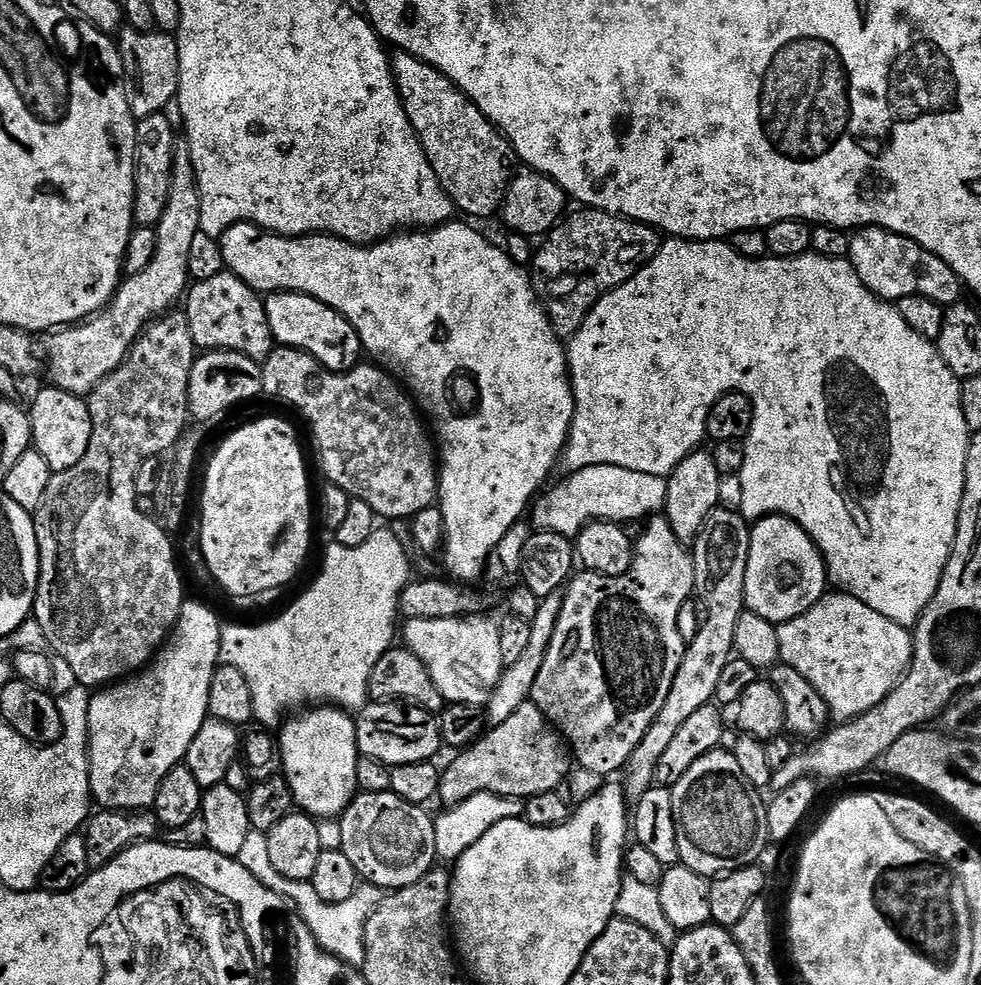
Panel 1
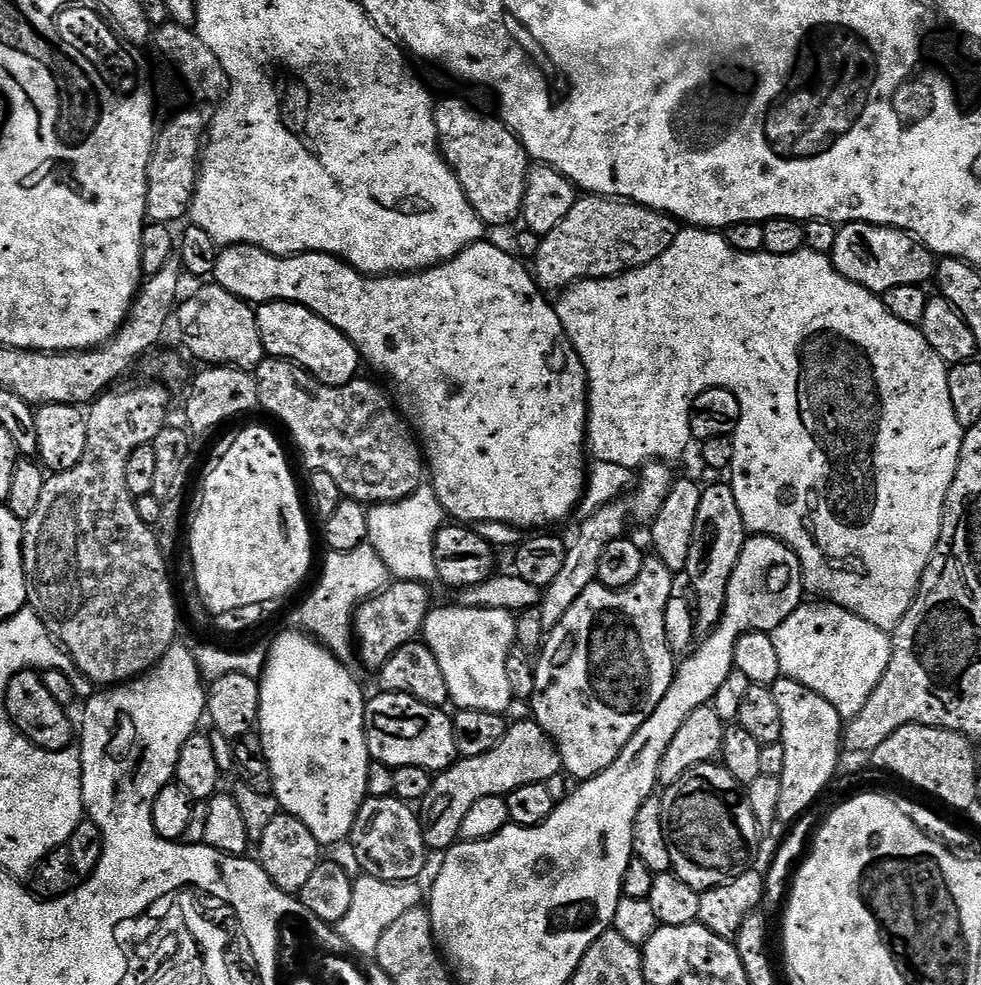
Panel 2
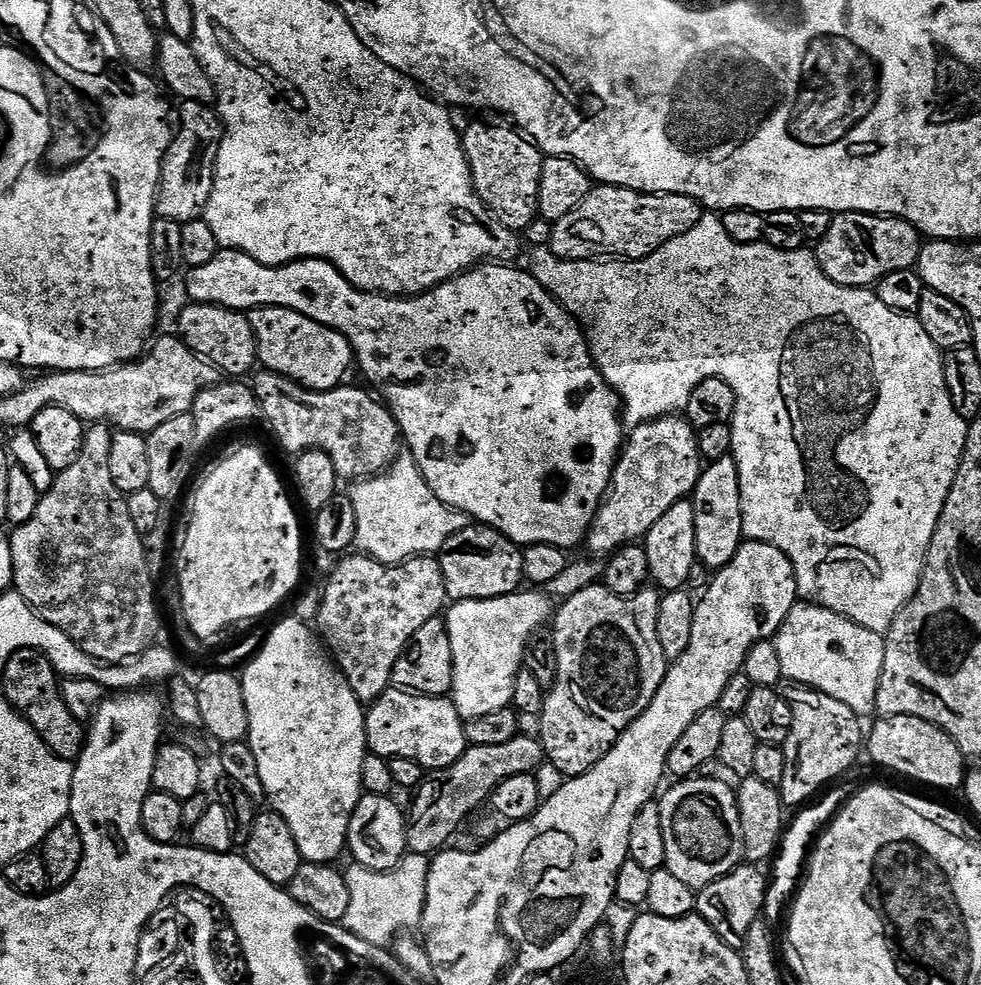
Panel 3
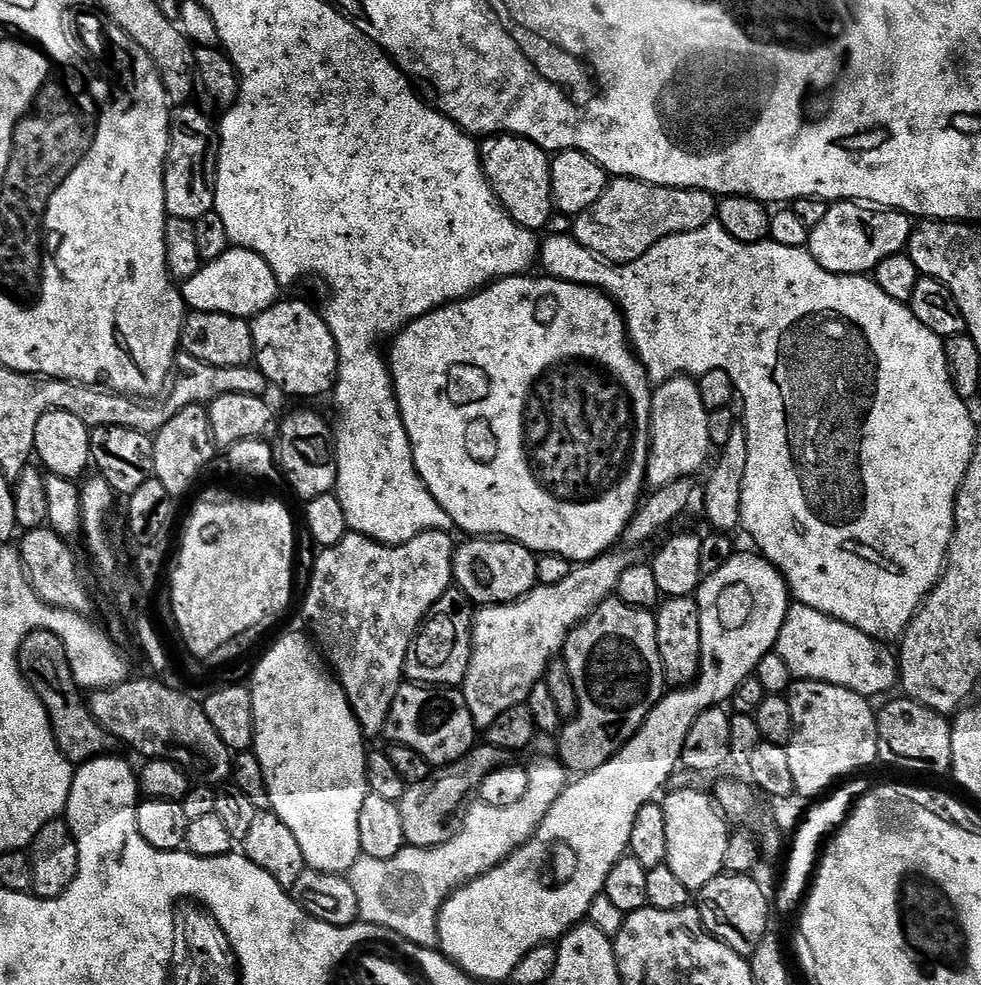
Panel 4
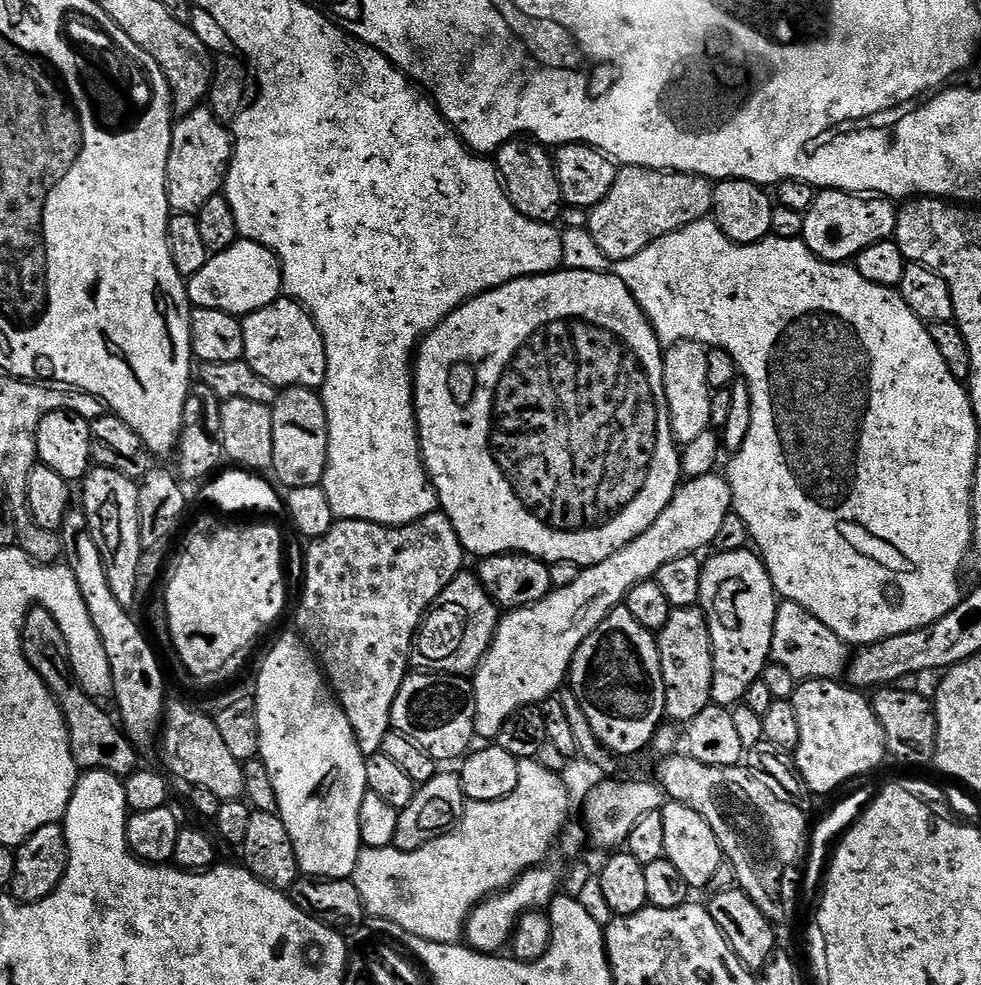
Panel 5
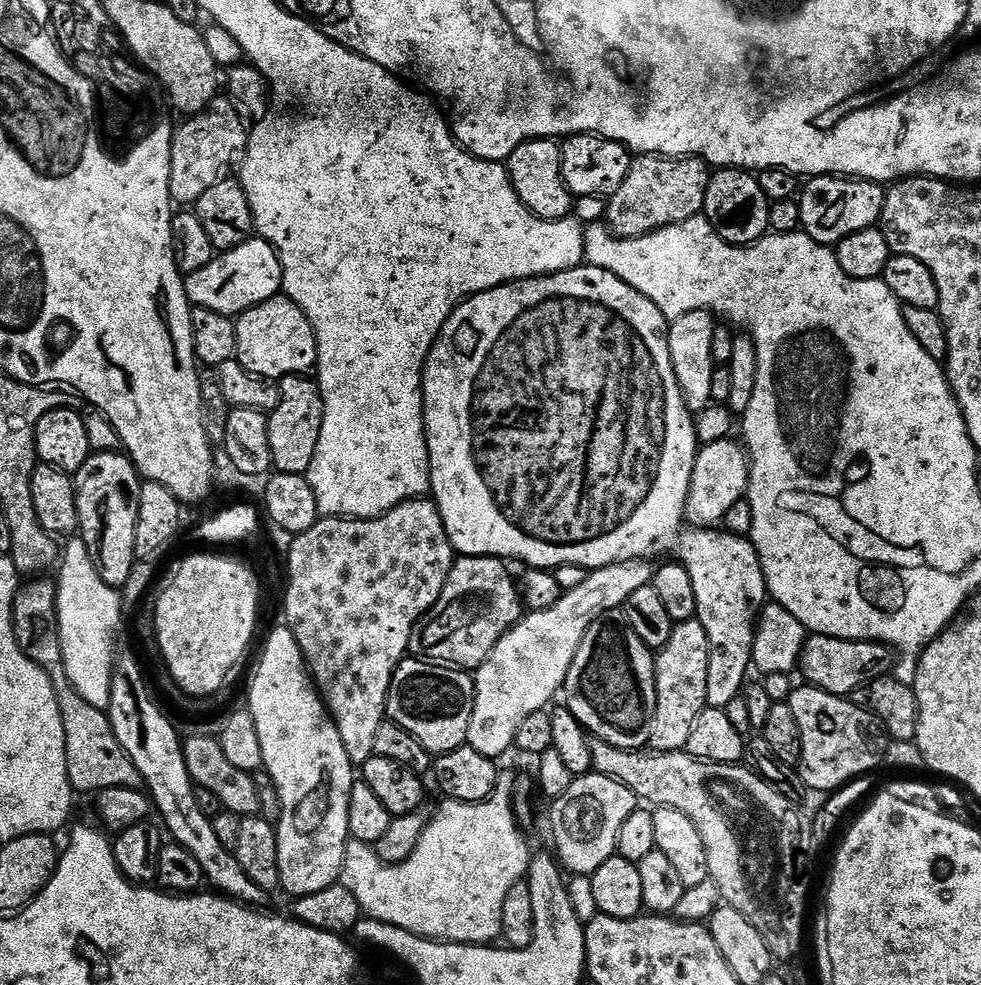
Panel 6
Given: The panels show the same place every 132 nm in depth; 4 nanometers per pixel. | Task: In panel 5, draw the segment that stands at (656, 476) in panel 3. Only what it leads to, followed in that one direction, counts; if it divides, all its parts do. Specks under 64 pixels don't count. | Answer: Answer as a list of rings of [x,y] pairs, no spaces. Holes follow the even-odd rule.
[[[694,340],[671,345],[664,353],[664,389],[670,414],[670,426],[677,445],[694,442],[694,438],[712,428],[710,402],[714,389],[706,382],[708,348]]]

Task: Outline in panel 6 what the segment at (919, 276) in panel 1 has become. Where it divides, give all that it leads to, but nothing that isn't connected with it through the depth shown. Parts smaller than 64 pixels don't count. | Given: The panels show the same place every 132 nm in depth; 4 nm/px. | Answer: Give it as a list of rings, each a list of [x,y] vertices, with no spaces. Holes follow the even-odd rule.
[[[814,176],[803,185],[798,196],[800,227],[814,242],[835,246],[850,234],[879,225],[884,209],[883,183],[838,176]]]

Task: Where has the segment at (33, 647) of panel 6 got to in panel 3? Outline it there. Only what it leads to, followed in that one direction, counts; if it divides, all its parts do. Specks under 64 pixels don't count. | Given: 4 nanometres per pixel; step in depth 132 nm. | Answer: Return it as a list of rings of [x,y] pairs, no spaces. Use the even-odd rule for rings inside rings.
[[[38,648],[18,650],[8,659],[2,680],[2,691],[8,695],[8,701],[24,719],[31,722],[52,753],[63,760],[79,760],[86,743],[86,728],[81,720],[70,714],[70,706],[64,701],[61,677],[50,658]]]

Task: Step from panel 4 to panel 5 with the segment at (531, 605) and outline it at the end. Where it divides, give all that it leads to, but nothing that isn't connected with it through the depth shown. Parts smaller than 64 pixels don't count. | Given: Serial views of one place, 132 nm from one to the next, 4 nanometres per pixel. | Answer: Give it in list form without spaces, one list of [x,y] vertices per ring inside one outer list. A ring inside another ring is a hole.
[[[713,474],[699,476],[693,480],[685,479],[676,489],[676,496],[658,514],[654,526],[646,530],[634,542],[630,542],[618,554],[606,558],[606,562],[598,562],[585,567],[580,576],[574,579],[565,588],[557,588],[548,593],[542,602],[533,604],[531,608],[517,608],[509,611],[496,625],[496,636],[492,639],[492,645],[488,648],[480,662],[480,667],[474,673],[474,691],[476,693],[476,736],[481,741],[495,741],[500,733],[502,722],[510,718],[520,708],[539,705],[549,699],[553,694],[561,691],[566,677],[569,675],[572,659],[580,649],[580,644],[589,636],[597,626],[603,622],[615,608],[621,607],[628,591],[638,582],[646,582],[655,578],[658,570],[666,566],[666,562],[677,560],[683,556],[700,554],[707,544],[712,544],[720,536],[724,523],[728,520],[728,512],[733,511],[732,491],[727,479],[723,475]]]

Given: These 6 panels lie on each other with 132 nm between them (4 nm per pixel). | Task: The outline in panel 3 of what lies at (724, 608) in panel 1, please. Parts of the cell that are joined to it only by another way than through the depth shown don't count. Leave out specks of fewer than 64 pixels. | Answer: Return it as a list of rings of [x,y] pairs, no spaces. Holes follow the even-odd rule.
[[[731,456],[711,461],[701,471],[690,499],[694,510],[697,561],[711,570],[725,568],[746,540],[742,526],[742,490],[736,461]]]

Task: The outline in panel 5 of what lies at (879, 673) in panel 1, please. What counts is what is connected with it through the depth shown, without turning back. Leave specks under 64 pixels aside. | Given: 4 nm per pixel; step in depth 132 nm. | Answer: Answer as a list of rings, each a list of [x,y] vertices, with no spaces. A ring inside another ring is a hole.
[[[781,599],[776,605],[771,659],[785,667],[796,682],[830,680],[847,669],[850,648],[842,638],[838,638],[838,634],[834,634],[834,630],[830,630],[830,626],[822,626],[822,622],[798,606],[798,602]]]

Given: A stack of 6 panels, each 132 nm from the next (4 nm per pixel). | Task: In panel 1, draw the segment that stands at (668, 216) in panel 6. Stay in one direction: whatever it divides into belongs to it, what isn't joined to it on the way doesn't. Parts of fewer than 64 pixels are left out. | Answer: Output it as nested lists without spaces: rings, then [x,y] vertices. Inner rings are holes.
[[[585,207],[583,210],[567,217],[548,233],[544,244],[535,249],[530,265],[532,288],[548,313],[554,330],[562,338],[571,338],[582,326],[586,314],[608,292],[622,286],[638,270],[642,270],[658,254],[662,236],[648,224],[640,224],[637,220],[629,220],[626,216],[616,216],[612,212],[600,212],[596,208]]]

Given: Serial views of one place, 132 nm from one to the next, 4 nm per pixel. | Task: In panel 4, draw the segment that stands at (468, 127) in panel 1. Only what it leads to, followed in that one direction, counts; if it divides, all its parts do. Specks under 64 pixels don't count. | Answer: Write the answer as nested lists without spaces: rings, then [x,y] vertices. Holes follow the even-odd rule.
[[[511,134],[485,139],[479,145],[479,150],[484,177],[490,182],[494,194],[508,212],[508,217],[518,226],[529,228],[534,233],[547,229],[554,211],[550,186],[552,161],[549,153],[538,147],[533,140]]]

